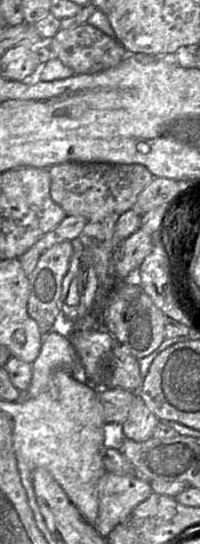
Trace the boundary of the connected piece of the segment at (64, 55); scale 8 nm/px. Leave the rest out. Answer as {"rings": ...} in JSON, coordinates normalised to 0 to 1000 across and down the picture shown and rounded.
{"rings":[[[440,42],[365,53],[300,53],[240,77],[265,101],[375,136],[470,136],[575,123],[650,99],[580,72]]]}

